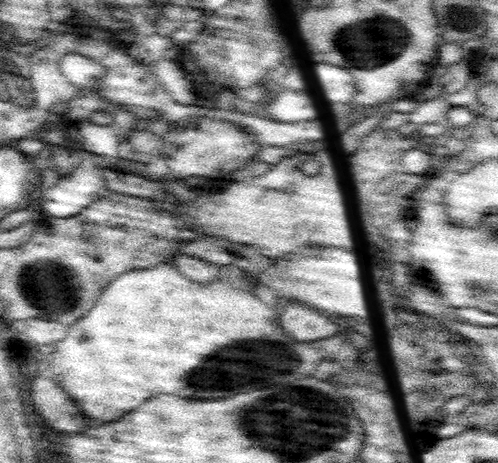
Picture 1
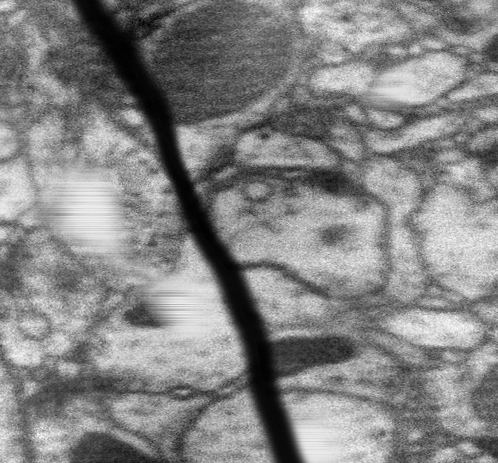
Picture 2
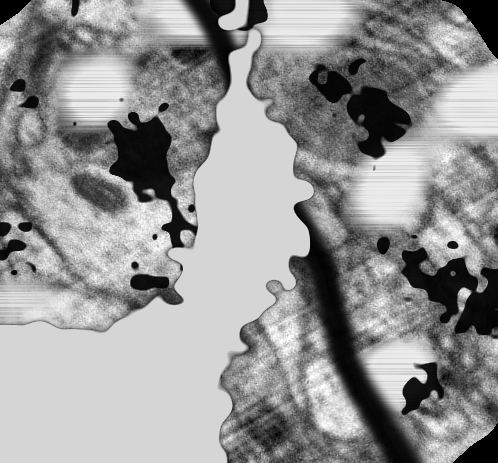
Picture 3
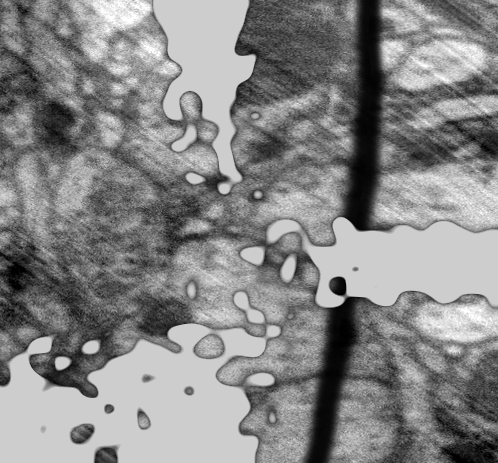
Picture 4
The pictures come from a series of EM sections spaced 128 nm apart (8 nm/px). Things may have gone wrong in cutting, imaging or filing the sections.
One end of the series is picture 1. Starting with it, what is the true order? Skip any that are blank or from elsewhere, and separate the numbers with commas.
1, 3, 2, 4

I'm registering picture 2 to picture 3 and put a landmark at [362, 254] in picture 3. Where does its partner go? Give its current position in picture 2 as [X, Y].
[338, 143]

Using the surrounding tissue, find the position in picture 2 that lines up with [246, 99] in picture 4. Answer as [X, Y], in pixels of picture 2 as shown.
[198, 109]

